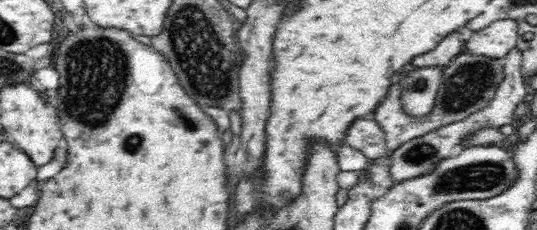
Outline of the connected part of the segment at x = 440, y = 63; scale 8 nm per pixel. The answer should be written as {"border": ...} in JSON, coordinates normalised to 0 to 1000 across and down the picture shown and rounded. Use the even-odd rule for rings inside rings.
{"border":[[[853,135],[832,157],[821,187],[814,191],[810,217],[803,217],[795,235],[784,235],[777,252],[769,252],[769,287],[777,296],[832,296],[832,278],[840,270],[855,230],[866,213],[866,143]]]}

